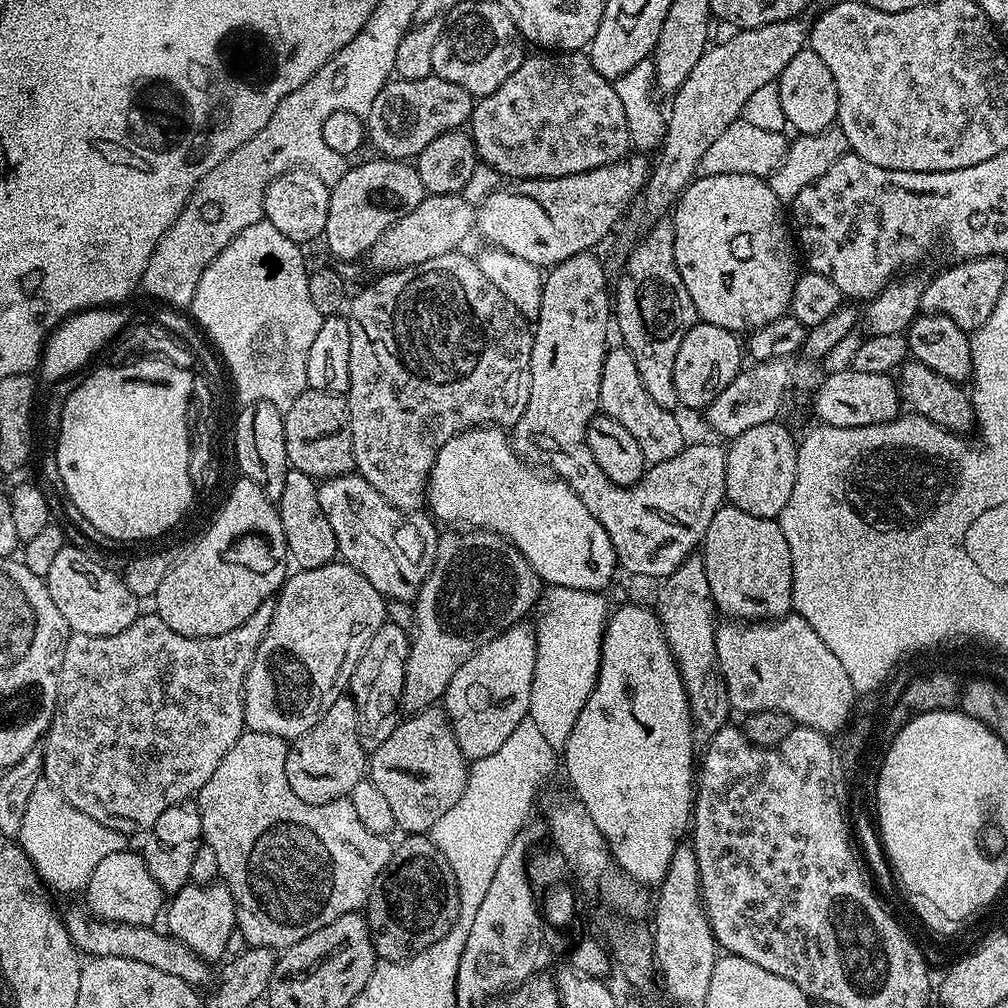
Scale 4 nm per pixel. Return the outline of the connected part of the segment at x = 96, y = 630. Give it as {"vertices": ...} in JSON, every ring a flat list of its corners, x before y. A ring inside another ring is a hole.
{"vertices":[[65,546,54,557,46,583,50,598,54,598,54,606,58,606,72,632,95,636,122,634,126,626,142,615,141,601,128,589,123,575,102,566,78,546]]}

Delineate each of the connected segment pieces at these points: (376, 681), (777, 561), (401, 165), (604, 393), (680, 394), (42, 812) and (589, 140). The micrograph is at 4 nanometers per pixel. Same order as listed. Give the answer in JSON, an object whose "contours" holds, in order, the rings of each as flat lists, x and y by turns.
{"contours":[[[385,622,370,638,366,650,362,650,362,658,354,666,354,674,348,683,348,692,357,707,358,734,362,746,366,750,375,750,394,734,398,717,402,712,404,695,404,671,408,657,409,633,403,632,396,624]],[[725,503,710,518,702,555,717,613,744,622,771,622,793,611,790,546,786,546,779,519,754,518,754,514]],[[375,158,368,160,365,164,353,163,349,167,347,174,331,185,330,188,330,214,326,214,326,230,322,237,323,243,328,243,328,248,340,260,356,260,365,255,369,248,382,238,382,234,398,218,410,214,418,202,425,198,425,190,422,186,422,178,418,178,415,167,411,163,403,160,389,160,387,158]],[[623,346,609,347,608,353,604,355,599,411,614,418,618,426,623,426,637,439,647,463,668,461,684,448,686,437,676,421,677,413,671,408,658,406,658,402,654,402,654,398,646,394,646,386,642,386,638,366,634,366,634,358]],[[698,322,682,338,674,358,674,390,677,401,688,408,705,410,741,372,742,340,722,326]],[[46,782,39,784,34,790,34,794,30,794,30,803,26,806,26,814,22,818,18,843,30,858,30,862,45,885,53,884,60,892,83,893,90,882,90,874,94,874,94,866,98,866,98,862,102,862,102,858,107,858,109,854,115,852,129,851,129,837,123,832,110,830,106,826,94,822,94,818,75,810,69,810,67,807,60,806,56,812,56,804,58,805,56,791]],[[544,50,539,54,541,56,525,55,523,62,518,66,518,70,514,70,514,74,510,74,510,78,506,78,506,82,502,82,502,86,498,86,498,90,494,90,494,94,481,96,475,101,470,121,470,135,476,147,477,157,483,163,489,164,495,172,499,172,501,177,516,176,512,178,521,181,549,180,555,176,578,174,607,164,615,164,616,161,623,160,625,156,629,155,630,141,628,139,628,127,626,126,626,110,622,110,622,101,619,100,616,93,615,83,606,79,602,74,598,74,598,70,594,70,591,58,583,51,558,52]]]}

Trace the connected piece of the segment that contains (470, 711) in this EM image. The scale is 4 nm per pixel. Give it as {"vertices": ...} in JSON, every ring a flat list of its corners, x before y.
{"vertices":[[521,622,505,632,499,632,489,644,484,644,450,678,442,707,452,723,454,738,469,761,494,754,518,722,529,719,530,686,534,682,536,634,527,623]]}

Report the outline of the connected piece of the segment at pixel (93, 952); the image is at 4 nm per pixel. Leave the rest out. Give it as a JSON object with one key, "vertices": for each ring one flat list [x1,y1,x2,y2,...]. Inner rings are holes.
{"vertices":[[83,907,80,908,65,911,63,917,70,938,81,953,89,952,87,955,92,958,121,956,130,958,134,962,146,962,146,966,154,966,154,970,166,970,166,974,174,974,174,978,182,978,182,982,200,990,207,989,213,983,214,972,208,969,211,968,209,961,194,954,190,946,169,936,167,931,155,932,157,929,152,926,134,926,133,924,118,924,114,920,97,920,91,912]]}

